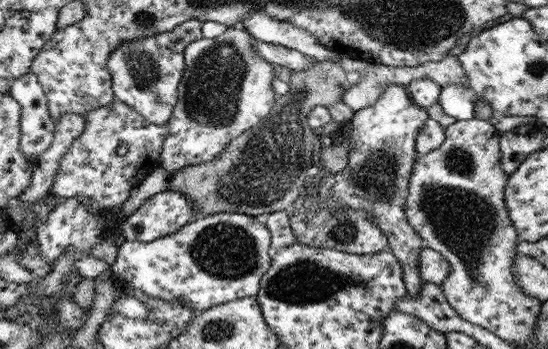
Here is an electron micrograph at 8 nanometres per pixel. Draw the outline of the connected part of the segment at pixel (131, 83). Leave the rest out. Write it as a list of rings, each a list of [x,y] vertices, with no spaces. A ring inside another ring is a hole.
[[[188,20],[170,32],[158,32],[150,38],[127,40],[113,49],[107,65],[111,74],[113,93],[120,102],[125,102],[150,123],[166,125],[177,103],[177,90],[186,66],[185,48],[203,37],[203,22]]]

